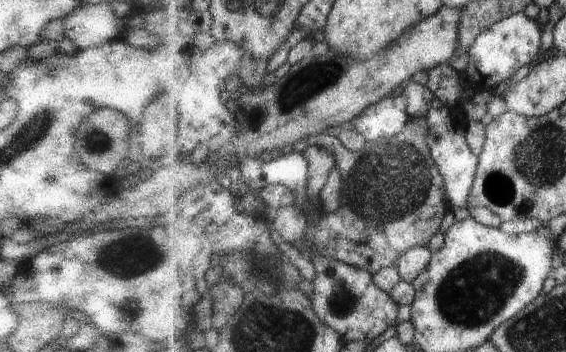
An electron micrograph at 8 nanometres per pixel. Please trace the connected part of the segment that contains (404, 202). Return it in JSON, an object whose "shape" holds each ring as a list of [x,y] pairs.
{"shape":[[[413,117],[403,127],[403,131],[393,137],[367,141],[361,151],[345,149],[337,155],[337,161],[343,177],[341,207],[334,213],[323,215],[295,245],[309,259],[313,259],[317,253],[323,253],[325,257],[333,257],[348,265],[367,269],[374,275],[385,267],[395,266],[397,259],[407,249],[427,246],[439,233],[439,227],[449,211],[445,201],[445,179],[430,154],[429,125],[425,117]]]}

